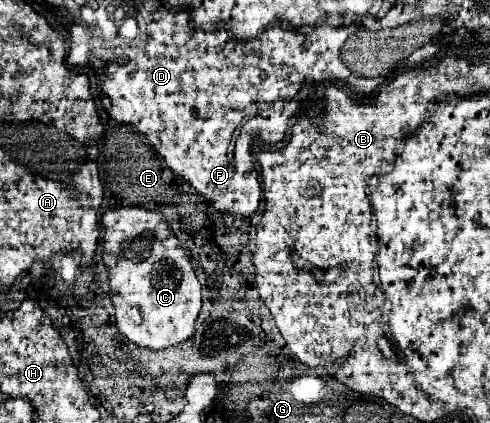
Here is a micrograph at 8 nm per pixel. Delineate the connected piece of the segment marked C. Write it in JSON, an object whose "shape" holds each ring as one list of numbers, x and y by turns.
{"shape":[[144,207,110,209,102,217,102,263,108,269,116,327,132,343,148,349,174,347,194,335,200,311,200,283,160,211]]}

